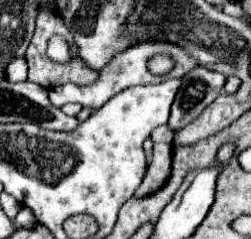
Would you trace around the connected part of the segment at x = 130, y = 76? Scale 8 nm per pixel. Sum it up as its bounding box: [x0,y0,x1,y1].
[49,43,197,109]

